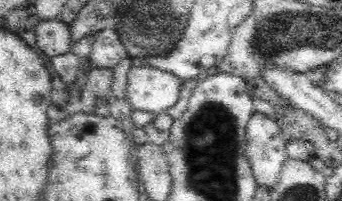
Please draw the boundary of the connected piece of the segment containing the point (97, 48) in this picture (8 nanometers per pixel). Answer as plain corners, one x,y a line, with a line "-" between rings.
114,26
108,27
96,33
88,60
92,69
111,70
118,65
122,58
126,58
126,49
122,46

